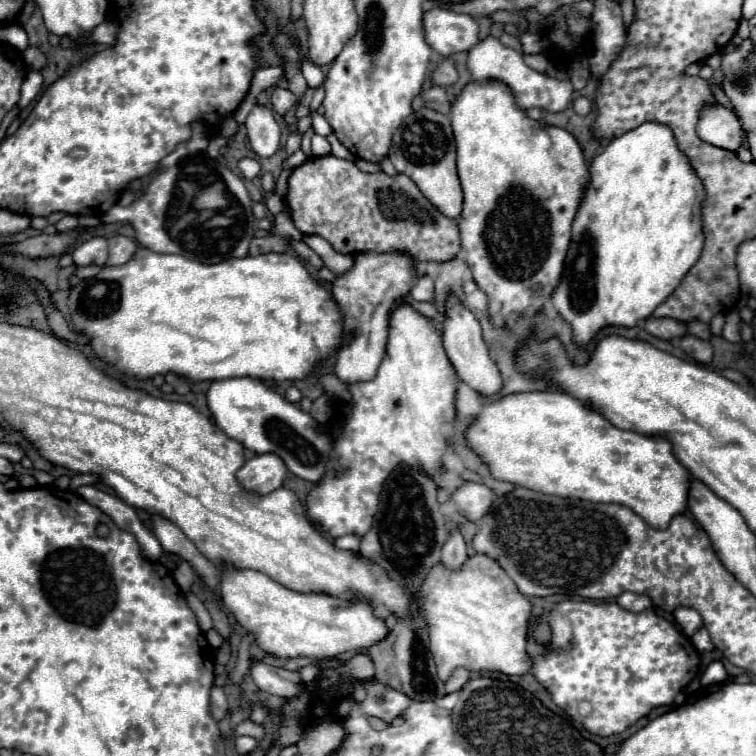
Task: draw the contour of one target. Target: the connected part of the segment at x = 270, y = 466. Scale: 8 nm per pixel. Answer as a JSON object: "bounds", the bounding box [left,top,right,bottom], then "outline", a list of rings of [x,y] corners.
{"bounds":[237,452,287,494],"outline":[[[267,452],[253,456],[245,462],[245,466],[237,472],[237,480],[247,492],[253,494],[269,494],[277,490],[287,476],[287,466],[281,456]]]}

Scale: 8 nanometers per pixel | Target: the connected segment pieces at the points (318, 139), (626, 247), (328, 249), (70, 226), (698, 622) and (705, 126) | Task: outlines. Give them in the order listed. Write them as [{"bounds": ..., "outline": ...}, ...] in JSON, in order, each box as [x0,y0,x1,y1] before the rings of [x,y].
[{"bounds":[313,134,331,156],"outline":[[[313,134],[313,156],[327,156],[331,152],[331,146],[325,136]]]},{"bounds":[551,122,705,346],"outline":[[[645,122],[609,140],[589,164],[589,182],[573,220],[571,244],[559,284],[551,294],[555,310],[571,324],[573,340],[585,346],[605,326],[635,326],[679,286],[703,250],[701,206],[705,188],[689,158],[679,150],[673,130]]]},{"bounds":[303,236,353,276],"outline":[[[305,236],[303,242],[305,242],[311,250],[315,250],[315,252],[323,258],[325,266],[331,268],[337,276],[341,276],[343,272],[351,270],[351,266],[353,266],[353,256],[351,256],[351,254],[341,254],[341,252],[333,250],[333,246],[329,246],[329,242],[325,242],[325,240],[319,238],[319,236]]]},{"bounds":[55,214,79,232],"outline":[[[73,214],[63,216],[63,218],[55,224],[57,232],[69,232],[69,230],[75,230],[77,226],[79,226],[79,224],[77,224],[77,216],[73,216]]]},{"bounds":[673,608,703,636],"outline":[[[677,608],[673,612],[673,616],[675,616],[675,620],[679,622],[679,626],[683,628],[683,632],[687,636],[693,636],[697,632],[697,628],[703,626],[703,620],[701,620],[699,612],[693,610],[693,608]]]},{"bounds":[697,104,743,152],"outline":[[[707,104],[701,108],[697,134],[703,142],[737,152],[743,144],[743,128],[737,116],[723,104]]]}]

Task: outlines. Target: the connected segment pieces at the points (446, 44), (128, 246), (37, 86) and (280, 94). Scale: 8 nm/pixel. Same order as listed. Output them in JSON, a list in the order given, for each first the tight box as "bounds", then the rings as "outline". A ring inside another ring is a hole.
[{"bounds":[423,8,479,56],"outline":[[[431,8],[423,14],[425,42],[441,56],[467,52],[479,42],[479,26],[469,14]]]},{"bounds":[107,236,137,266],"outline":[[[113,236],[111,240],[117,240],[117,246],[113,246],[109,250],[109,258],[107,258],[107,266],[121,266],[125,262],[129,262],[129,258],[135,254],[137,244],[135,240],[127,238],[127,236]],[[117,256],[117,258],[115,258]]]},{"bounds":[19,72,43,108],"outline":[[[29,72],[27,74],[27,78],[25,78],[25,82],[23,82],[23,88],[21,88],[21,100],[19,100],[19,108],[25,108],[25,106],[29,106],[35,98],[37,98],[37,94],[43,90],[43,78],[41,78],[41,74],[39,72]]]},{"bounds":[271,88,297,116],"outline":[[[275,88],[273,94],[271,94],[271,104],[275,108],[277,114],[285,116],[289,112],[289,108],[293,108],[297,104],[297,96],[291,94],[289,90],[283,90],[283,88]]]}]

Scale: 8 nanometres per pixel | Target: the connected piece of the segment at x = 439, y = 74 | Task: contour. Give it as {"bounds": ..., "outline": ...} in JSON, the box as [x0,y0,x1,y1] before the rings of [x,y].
{"bounds":[433,60,457,86],"outline":[[[445,60],[439,64],[439,68],[433,72],[433,84],[437,86],[451,86],[457,80],[457,70],[451,60]]]}

